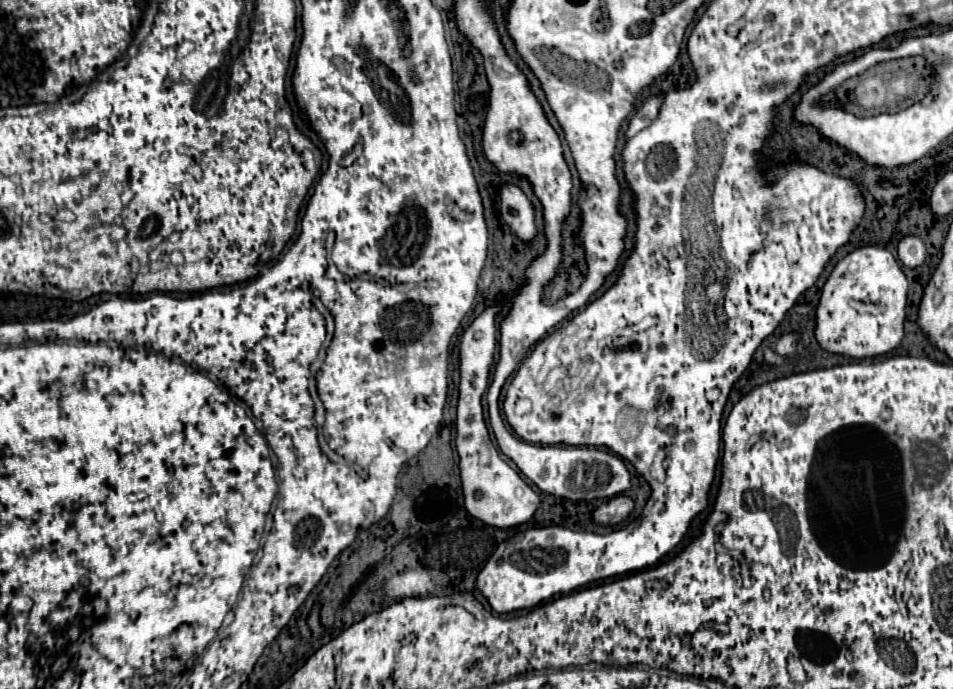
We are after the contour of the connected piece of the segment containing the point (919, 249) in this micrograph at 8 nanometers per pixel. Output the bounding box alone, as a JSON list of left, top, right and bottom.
[897,235,927,269]

